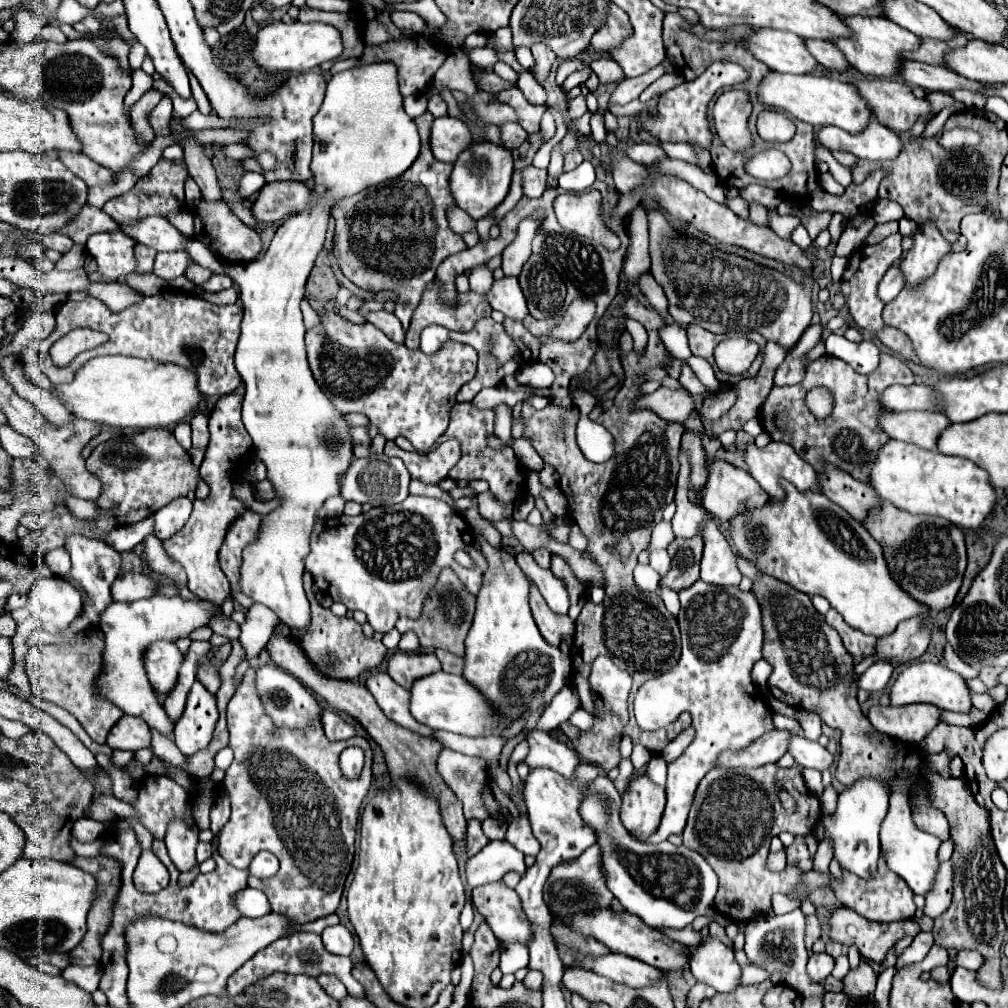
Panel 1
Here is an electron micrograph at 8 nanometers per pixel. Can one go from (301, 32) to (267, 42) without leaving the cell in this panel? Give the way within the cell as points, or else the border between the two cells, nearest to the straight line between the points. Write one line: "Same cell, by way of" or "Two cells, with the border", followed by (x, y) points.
Same cell, by way of (272, 48)

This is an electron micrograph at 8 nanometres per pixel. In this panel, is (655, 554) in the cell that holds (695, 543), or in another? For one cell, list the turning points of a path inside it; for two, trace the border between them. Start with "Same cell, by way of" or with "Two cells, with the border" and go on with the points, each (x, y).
Two cells, with the border (662, 576), (664, 576), (668, 572), (669, 566), (671, 565), (671, 557), (668, 555), (667, 549)

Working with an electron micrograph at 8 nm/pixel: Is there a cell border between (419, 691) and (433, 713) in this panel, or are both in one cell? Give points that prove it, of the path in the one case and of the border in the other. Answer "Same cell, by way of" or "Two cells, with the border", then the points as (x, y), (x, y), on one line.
Same cell, by way of (428, 702)

